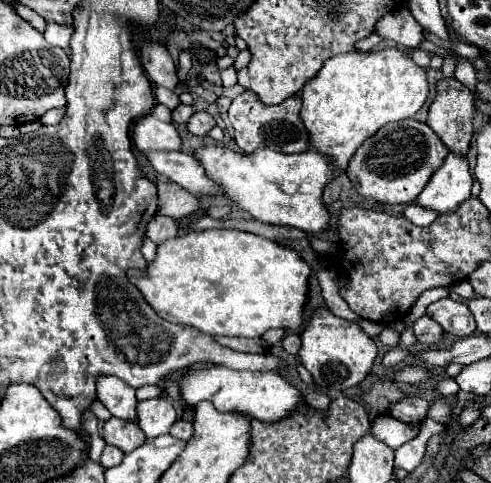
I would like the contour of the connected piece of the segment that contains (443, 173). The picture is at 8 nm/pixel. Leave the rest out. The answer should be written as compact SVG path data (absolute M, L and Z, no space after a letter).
M448 154L444 164L432 174L426 188L416 198L416 206L434 210L436 214L452 214L470 198L472 174L466 156Z

